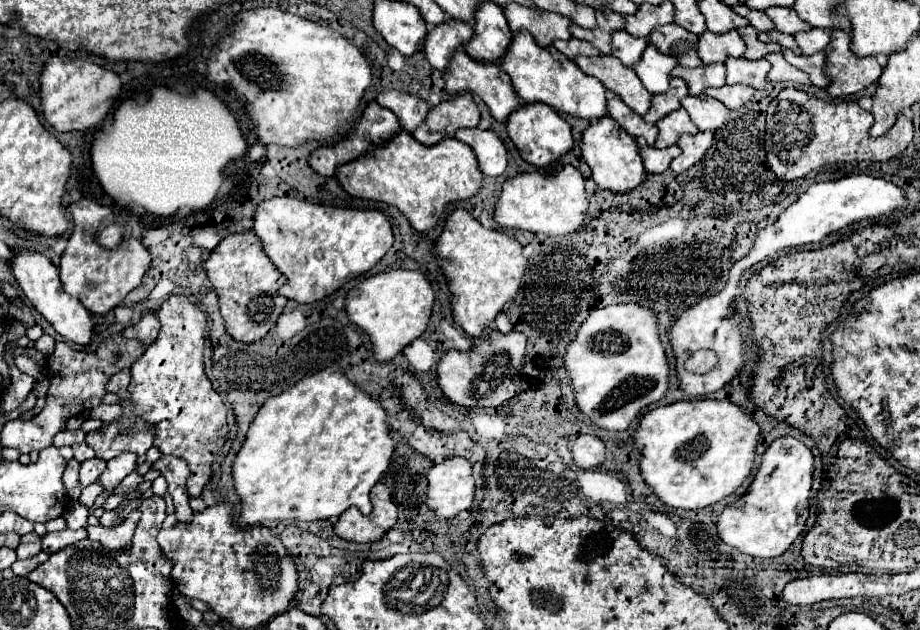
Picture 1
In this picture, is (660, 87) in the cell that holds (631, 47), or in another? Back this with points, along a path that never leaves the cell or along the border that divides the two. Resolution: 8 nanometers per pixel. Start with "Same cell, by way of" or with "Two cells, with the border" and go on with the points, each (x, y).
Two cells, with the border (632, 68), (640, 60), (640, 57), (642, 57), (642, 53), (644, 52), (644, 49), (646, 49), (646, 45), (648, 45), (649, 42)

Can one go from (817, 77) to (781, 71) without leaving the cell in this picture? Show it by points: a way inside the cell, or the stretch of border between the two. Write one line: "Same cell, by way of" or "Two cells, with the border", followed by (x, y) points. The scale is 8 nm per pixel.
Two cells, with the border (782, 51), (783, 56), (790, 65), (807, 73), (811, 84)

